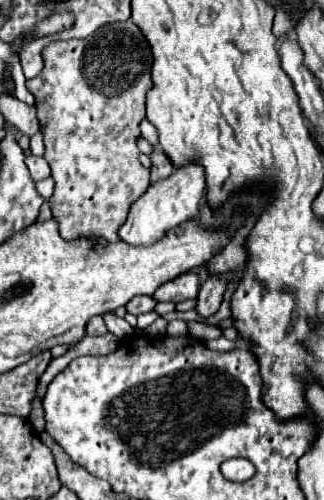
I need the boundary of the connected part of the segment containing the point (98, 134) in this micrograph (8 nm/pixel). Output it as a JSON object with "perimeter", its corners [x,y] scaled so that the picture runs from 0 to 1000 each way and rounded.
{"perimeter":[[[389,40],[389,44],[352,44],[352,48],[327,48],[315,56],[302,56],[284,72],[259,76],[259,80],[216,80],[216,84],[160,84],[142,100],[136,100],[136,140],[99,156],[99,160],[80,160],[80,176],[105,188],[111,196],[111,220],[117,220],[117,244],[123,244],[123,264],[130,264],[130,276],[136,276],[136,292],[142,292],[142,320],[154,328],[154,340],[160,340],[160,356],[173,364],[167,372],[167,388],[154,392],[148,408],[154,408],[154,420],[160,420],[160,432],[173,436],[179,444],[179,456],[185,456],[185,472],[198,480],[228,480],[241,472],[315,472],[327,476],[333,484],[364,484],[364,456],[370,448],[383,448],[389,432],[395,432],[395,420],[407,412],[407,404],[420,396],[432,396],[451,376],[457,376],[457,356],[463,356],[463,340],[444,336],[426,320],[432,312],[432,300],[426,300],[426,276],[432,276],[432,244],[444,236],[444,216],[451,216],[451,184],[469,176],[469,152],[463,152],[463,140],[469,140],[469,104],[463,104],[463,88],[457,80],[444,76],[438,60],[407,44],[407,40]]]}

